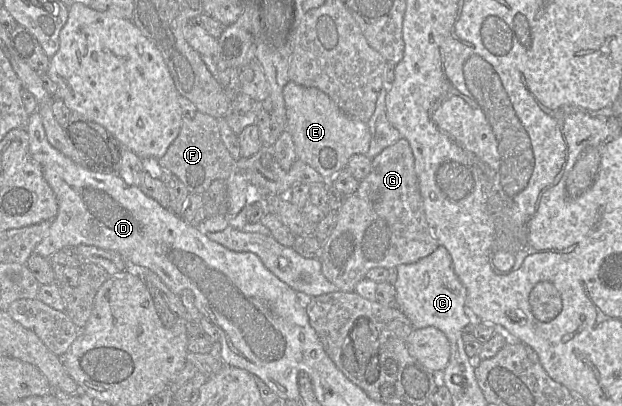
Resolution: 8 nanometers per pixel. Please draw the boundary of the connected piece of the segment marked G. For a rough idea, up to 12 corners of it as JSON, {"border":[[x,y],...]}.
{"border":[[409,142],[372,159],[322,242],[322,272],[354,292],[375,267],[439,247]]}

